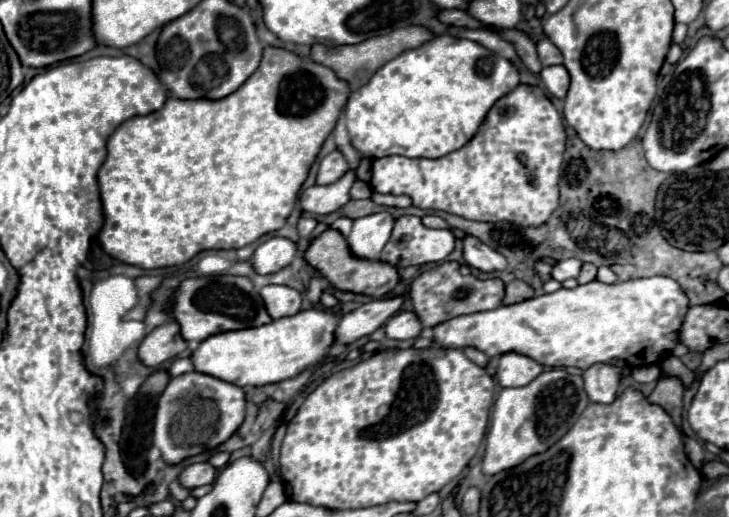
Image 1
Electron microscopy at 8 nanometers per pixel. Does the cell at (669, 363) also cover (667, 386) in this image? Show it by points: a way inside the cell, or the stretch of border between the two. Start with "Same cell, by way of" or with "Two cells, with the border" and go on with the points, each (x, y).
Two cells, with the border (662, 371), (667, 373), (667, 375), (679, 376), (686, 386)

